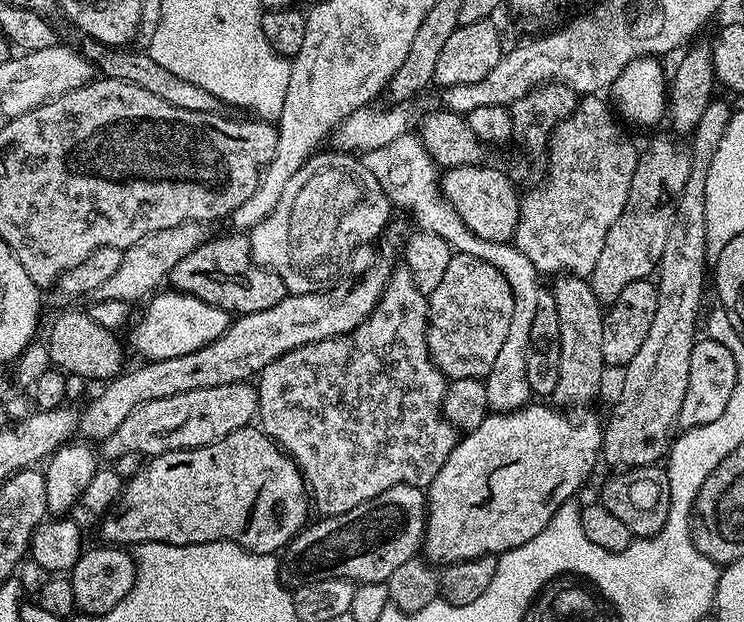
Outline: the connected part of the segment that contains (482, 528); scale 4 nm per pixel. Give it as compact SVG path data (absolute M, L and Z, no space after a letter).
M529 402L523 408L515 408L512 412L492 412L485 415L479 425L472 428L465 438L457 439L454 450L446 458L446 462L432 483L426 488L426 511L428 521L424 523L424 540L422 543L422 552L433 565L447 566L449 564L460 564L464 560L476 560L480 556L489 554L506 554L511 548L522 546L530 542L554 518L554 514L563 504L569 503L573 499L572 495L583 486L588 480L588 475L592 472L592 467L596 464L596 455L600 452L600 443L604 440L604 432L600 429L600 420L592 412L584 412L581 416L567 416L567 411L559 407L551 406L547 408L544 404L535 404Z

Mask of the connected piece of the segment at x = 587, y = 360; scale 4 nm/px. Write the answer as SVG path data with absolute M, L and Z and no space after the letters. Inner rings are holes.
M560 274L553 280L556 281L550 284L550 291L558 306L558 322L560 323L560 357L556 360L558 382L554 389L557 400L555 403L560 406L580 404L583 400L590 399L592 395L595 397L599 393L600 383L606 371L604 355L602 354L602 330L604 329L605 313L602 311L600 300L597 299L592 290L591 283L585 277Z

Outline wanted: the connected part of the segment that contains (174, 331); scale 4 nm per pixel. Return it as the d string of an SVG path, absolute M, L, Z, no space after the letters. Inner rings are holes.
M175 290L162 291L157 291L147 301L148 309L141 314L136 325L131 325L132 344L144 355L141 357L158 360L178 358L182 354L190 354L214 343L229 328L229 313L214 307L213 304L207 304L193 296L185 296Z

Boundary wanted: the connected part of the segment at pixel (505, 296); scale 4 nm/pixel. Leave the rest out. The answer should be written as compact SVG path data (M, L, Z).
M455 253L438 286L428 294L428 321L427 344L428 352L436 367L447 379L485 379L493 368L494 359L498 351L502 350L502 343L506 340L506 333L510 330L510 321L513 318L513 292L509 283L499 268L492 266L482 259L472 255Z

